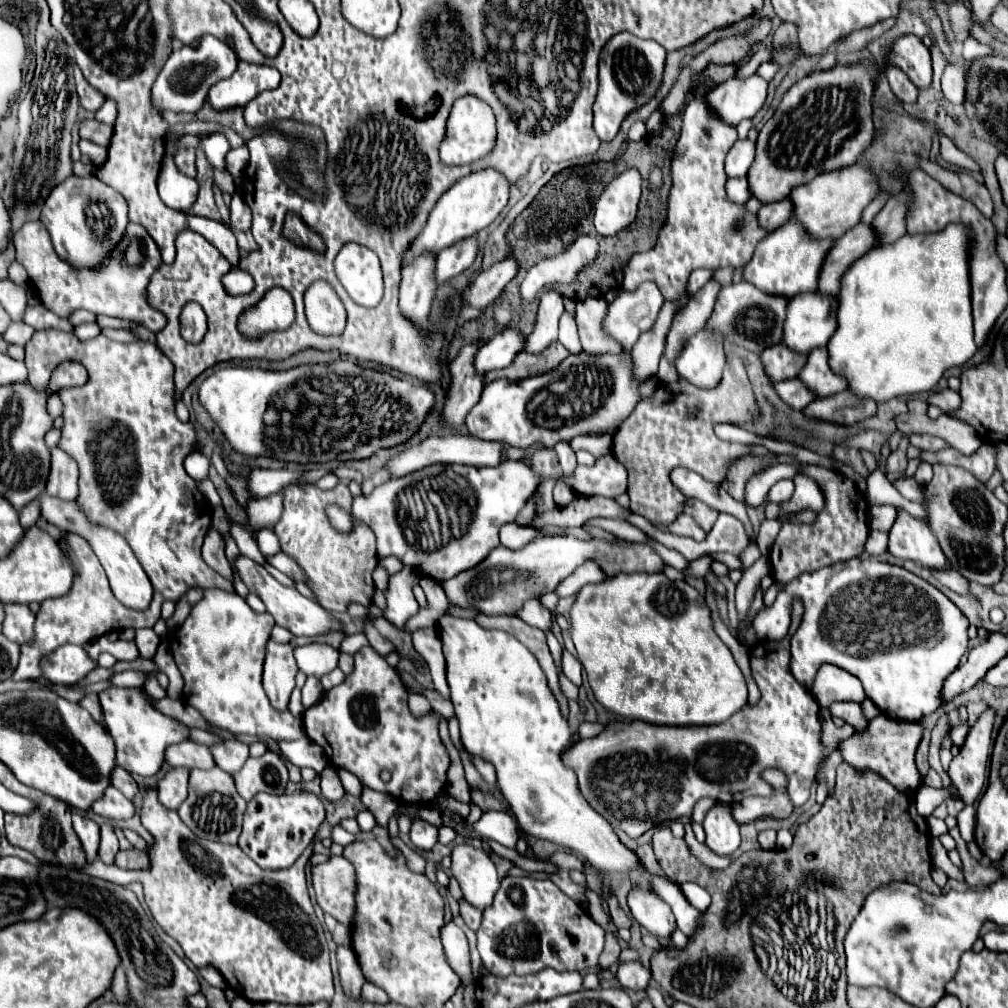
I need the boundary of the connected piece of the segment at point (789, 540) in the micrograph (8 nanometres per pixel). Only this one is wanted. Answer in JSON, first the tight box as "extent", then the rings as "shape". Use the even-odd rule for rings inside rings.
{"extent":[769,455,868,583],"shape":[[[778,455],[776,461],[798,465],[798,473],[814,479],[826,495],[826,507],[818,513],[814,523],[788,523],[780,529],[769,555],[771,573],[776,583],[788,583],[806,571],[818,571],[822,567],[860,557],[868,539],[868,507],[856,485],[838,471],[800,465],[790,455]]]}

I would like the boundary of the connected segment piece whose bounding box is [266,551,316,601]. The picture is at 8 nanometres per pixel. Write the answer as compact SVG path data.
M282 551L266 558L266 562L277 568L279 571L292 578L295 582L296 589L305 597L316 601L314 594L306 585L306 580L302 570L296 562L284 554Z

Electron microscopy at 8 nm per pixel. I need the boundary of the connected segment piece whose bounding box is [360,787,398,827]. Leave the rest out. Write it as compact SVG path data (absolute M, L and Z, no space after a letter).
M364 787L360 799L362 799L364 807L366 807L368 811L372 811L372 815L376 817L376 823L378 823L380 827L388 827L388 819L390 819L390 815L396 811L396 805L398 805L398 803L396 803L390 795L372 791L372 789L368 789L368 787Z

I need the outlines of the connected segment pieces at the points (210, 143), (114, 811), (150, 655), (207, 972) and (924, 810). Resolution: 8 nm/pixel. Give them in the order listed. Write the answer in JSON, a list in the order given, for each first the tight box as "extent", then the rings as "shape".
[{"extent":[202,133,230,171],"shape":[[[212,133],[210,139],[206,139],[206,141],[202,143],[202,149],[204,149],[204,153],[210,157],[208,161],[212,161],[214,169],[226,171],[226,169],[224,169],[224,157],[226,157],[226,153],[230,151],[230,145],[228,145],[228,139],[226,139],[224,133]]]},{"extent":[92,787,134,819],"shape":[[[108,787],[100,801],[94,801],[92,811],[106,819],[130,819],[134,815],[134,805],[130,799],[118,793],[118,789]]]},{"extent":[136,629,160,659],"shape":[[[138,629],[136,631],[136,645],[142,659],[154,659],[156,647],[160,643],[160,637],[154,633],[154,629]]]},{"extent":[200,967,228,989],"shape":[[[200,967],[200,973],[202,973],[202,977],[204,977],[210,985],[214,985],[214,987],[218,987],[218,989],[228,989],[226,979],[224,979],[214,967]]]},{"extent":[916,787,950,817],"shape":[[[920,787],[916,791],[916,811],[922,815],[922,817],[930,817],[932,811],[950,797],[950,791],[946,789],[932,789],[932,787]]]}]

